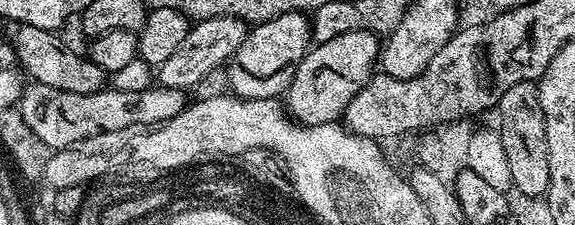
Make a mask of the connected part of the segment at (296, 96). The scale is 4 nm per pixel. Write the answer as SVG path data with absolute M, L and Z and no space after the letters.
M352 31L343 33L343 37L318 43L306 51L287 92L288 114L306 127L338 122L344 116L347 105L351 105L355 95L373 78L381 48L378 36L370 31Z

